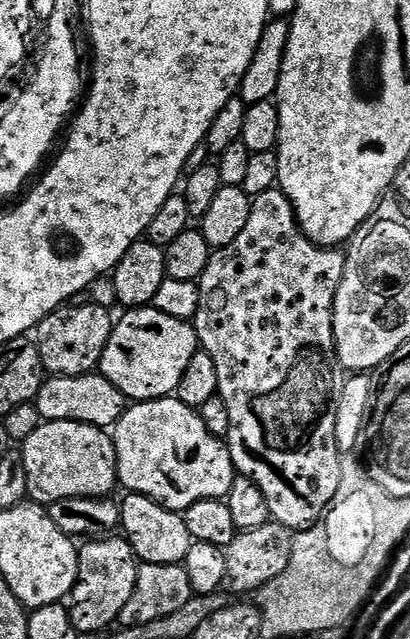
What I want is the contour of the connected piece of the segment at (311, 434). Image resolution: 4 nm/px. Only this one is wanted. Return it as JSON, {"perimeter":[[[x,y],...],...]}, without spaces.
{"perimeter":[[[275,186],[266,193],[253,198],[250,217],[246,220],[242,233],[238,233],[238,238],[230,241],[230,245],[213,250],[210,265],[206,265],[206,273],[202,273],[198,281],[200,304],[194,320],[196,342],[202,350],[210,353],[210,358],[214,361],[214,369],[218,369],[218,396],[229,410],[230,425],[226,442],[232,464],[239,474],[250,477],[250,481],[254,481],[254,485],[262,489],[266,497],[266,505],[270,505],[273,520],[286,525],[294,533],[307,532],[308,528],[319,523],[325,511],[331,508],[334,493],[338,493],[342,456],[338,449],[338,441],[334,441],[334,421],[338,413],[338,401],[344,388],[346,372],[338,361],[332,328],[332,310],[334,309],[334,297],[338,293],[338,285],[344,276],[344,256],[343,250],[334,247],[319,247],[317,243],[306,237],[306,233],[302,233],[290,201],[284,196],[279,186]]]}

